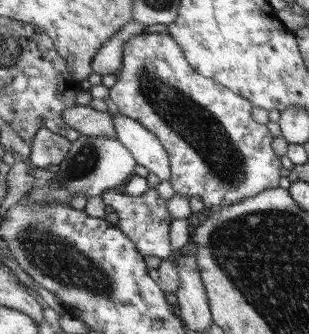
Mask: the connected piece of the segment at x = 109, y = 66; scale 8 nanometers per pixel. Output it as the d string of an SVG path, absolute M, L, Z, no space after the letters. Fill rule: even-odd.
M136 22L128 23L115 36L107 41L100 48L100 51L92 60L92 72L101 74L117 74L122 66L122 48L125 43L134 36L140 35L146 31L147 27L141 26Z

